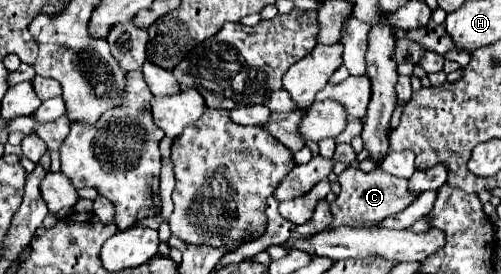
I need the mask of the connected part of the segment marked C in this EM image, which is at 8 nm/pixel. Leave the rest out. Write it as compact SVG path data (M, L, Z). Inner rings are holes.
M347 167L339 175L337 181L341 185L341 193L335 197L335 201L329 207L329 211L333 215L333 221L329 223L327 229L335 229L339 225L377 227L383 219L401 213L407 205L411 205L415 201L415 197L407 189L407 179L391 177L389 173L381 171L379 167L375 171L371 171L371 173L363 173L357 167Z

